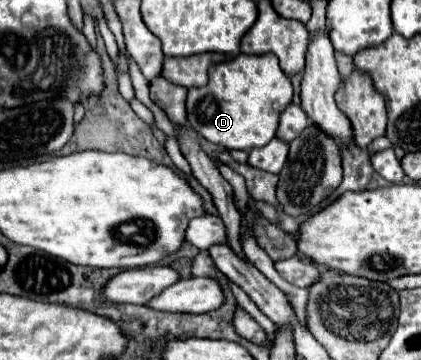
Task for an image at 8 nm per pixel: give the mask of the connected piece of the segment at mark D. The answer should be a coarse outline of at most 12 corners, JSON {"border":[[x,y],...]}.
{"border":[[239,54],[189,88],[191,128],[227,150],[275,138],[277,56]]}

